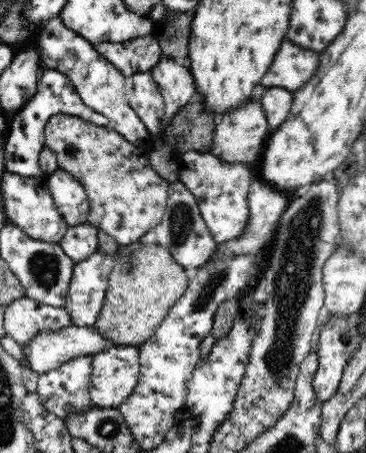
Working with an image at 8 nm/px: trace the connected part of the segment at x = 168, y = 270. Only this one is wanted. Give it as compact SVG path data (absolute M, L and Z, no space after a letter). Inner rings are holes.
M151 244L135 249L116 259L113 270L109 272L109 282L105 294L105 303L97 322L97 327L113 346L134 346L143 344L159 328L169 310L183 296L189 286L187 270L177 263L171 251Z

